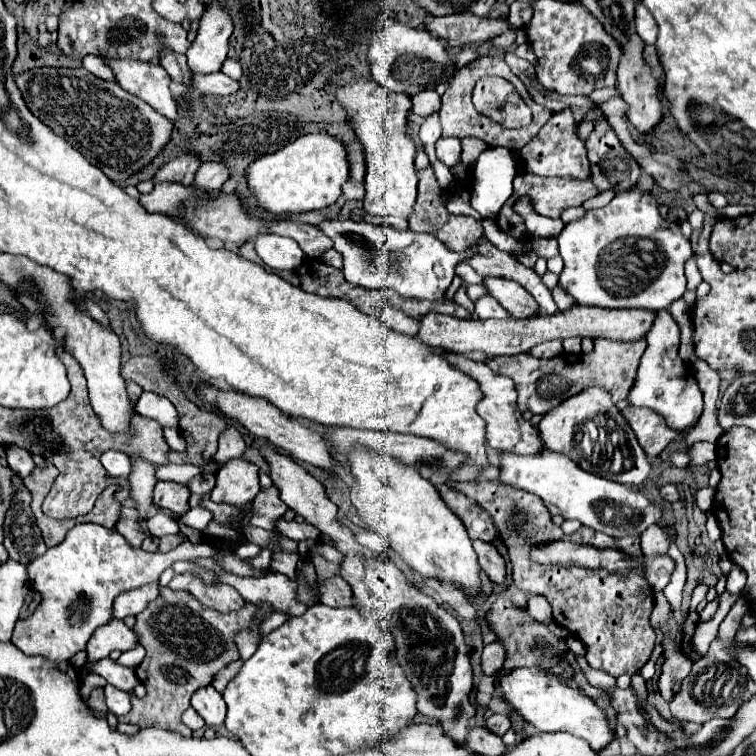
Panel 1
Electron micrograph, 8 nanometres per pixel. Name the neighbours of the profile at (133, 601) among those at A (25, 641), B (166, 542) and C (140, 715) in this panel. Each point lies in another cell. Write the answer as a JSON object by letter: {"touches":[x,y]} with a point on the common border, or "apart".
{"A":{"touches":[129,590]},"B":"apart","C":{"touches":[151,603]}}

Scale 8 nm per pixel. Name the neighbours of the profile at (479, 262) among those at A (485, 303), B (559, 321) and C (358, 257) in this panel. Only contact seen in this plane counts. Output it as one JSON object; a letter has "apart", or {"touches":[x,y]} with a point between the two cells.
{"A":"apart","B":{"touches":[548,314]},"C":{"touches":[470,255]}}

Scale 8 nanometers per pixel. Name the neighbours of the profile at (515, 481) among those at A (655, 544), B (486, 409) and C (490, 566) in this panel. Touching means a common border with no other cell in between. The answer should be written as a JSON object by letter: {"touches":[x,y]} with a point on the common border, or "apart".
{"A":{"touches":[649,526]},"B":{"touches":[520,453]},"C":"apart"}

